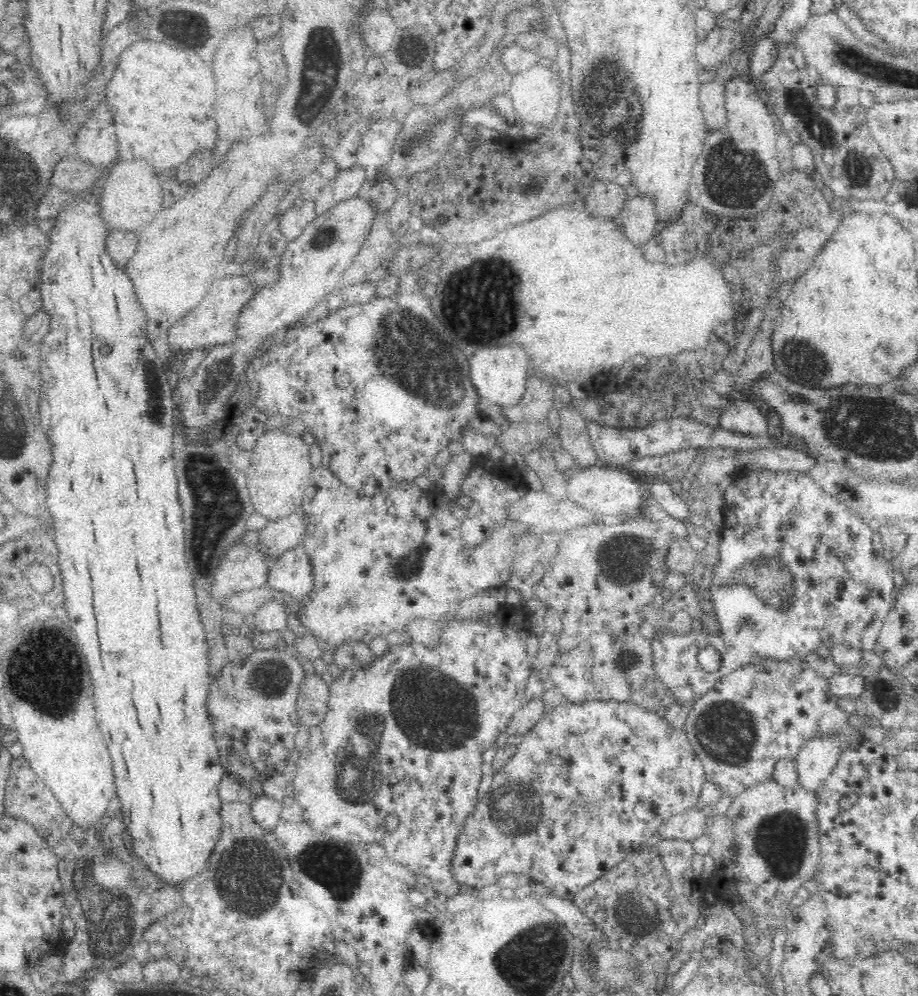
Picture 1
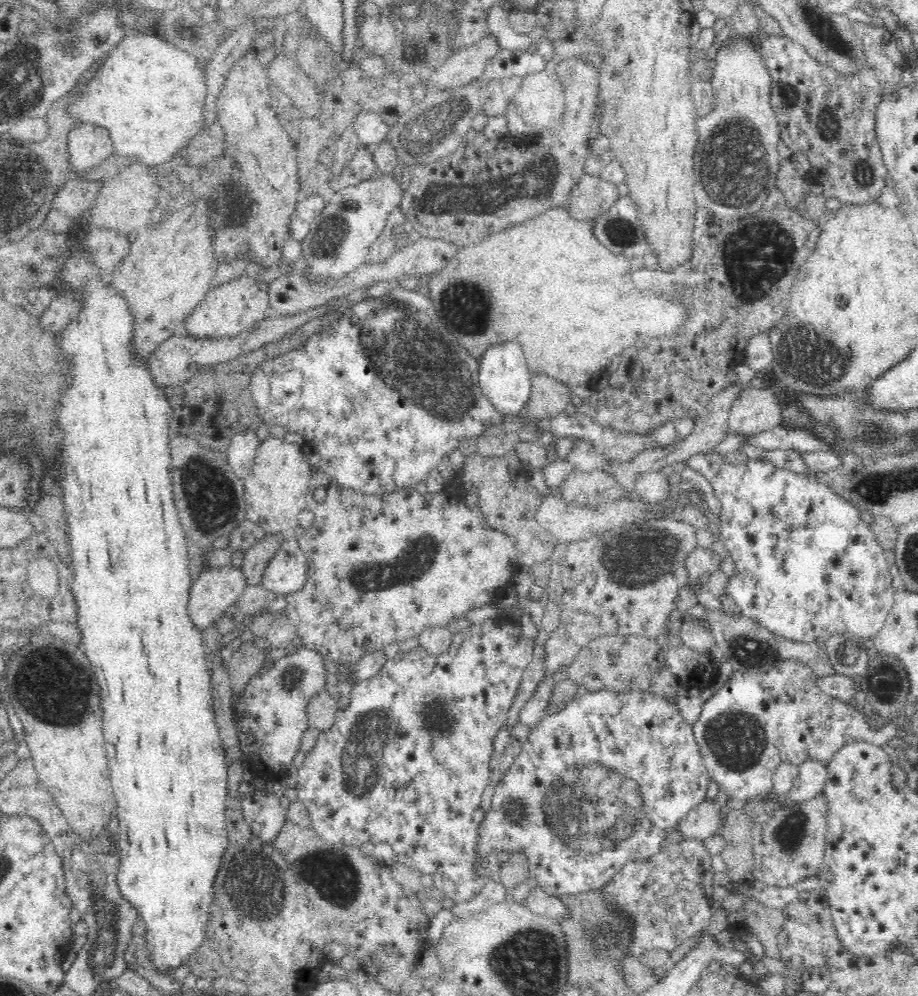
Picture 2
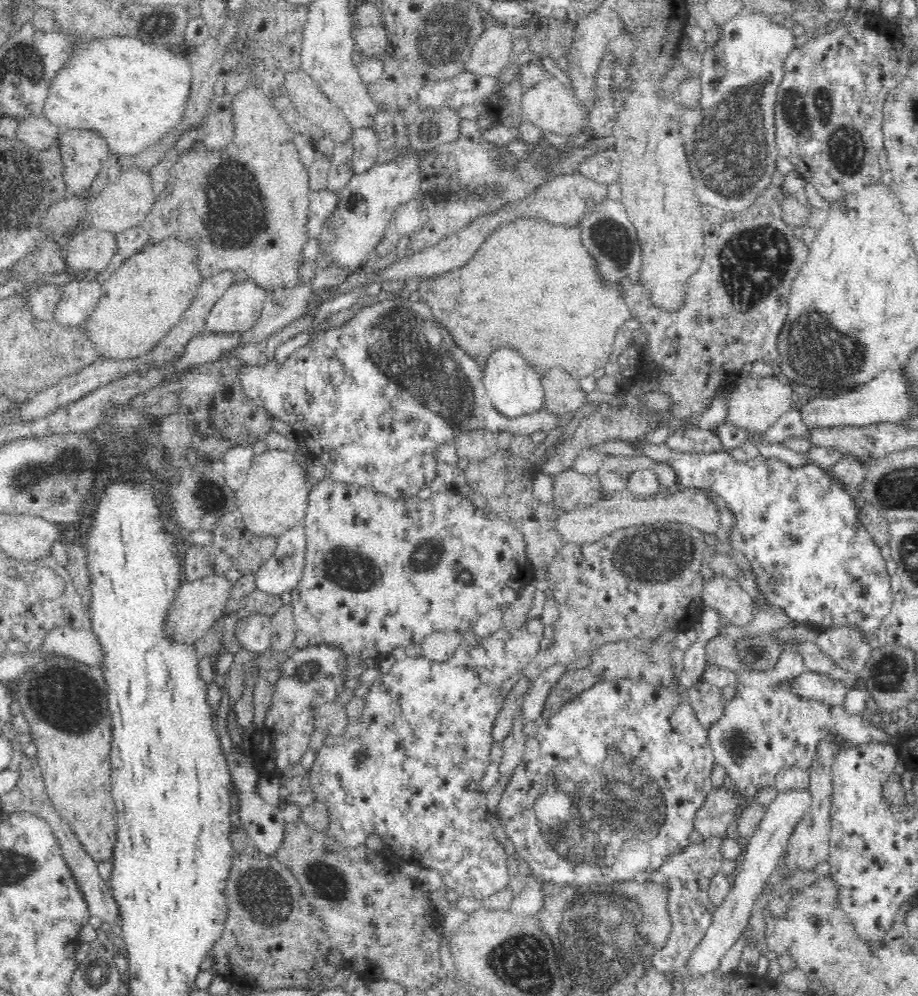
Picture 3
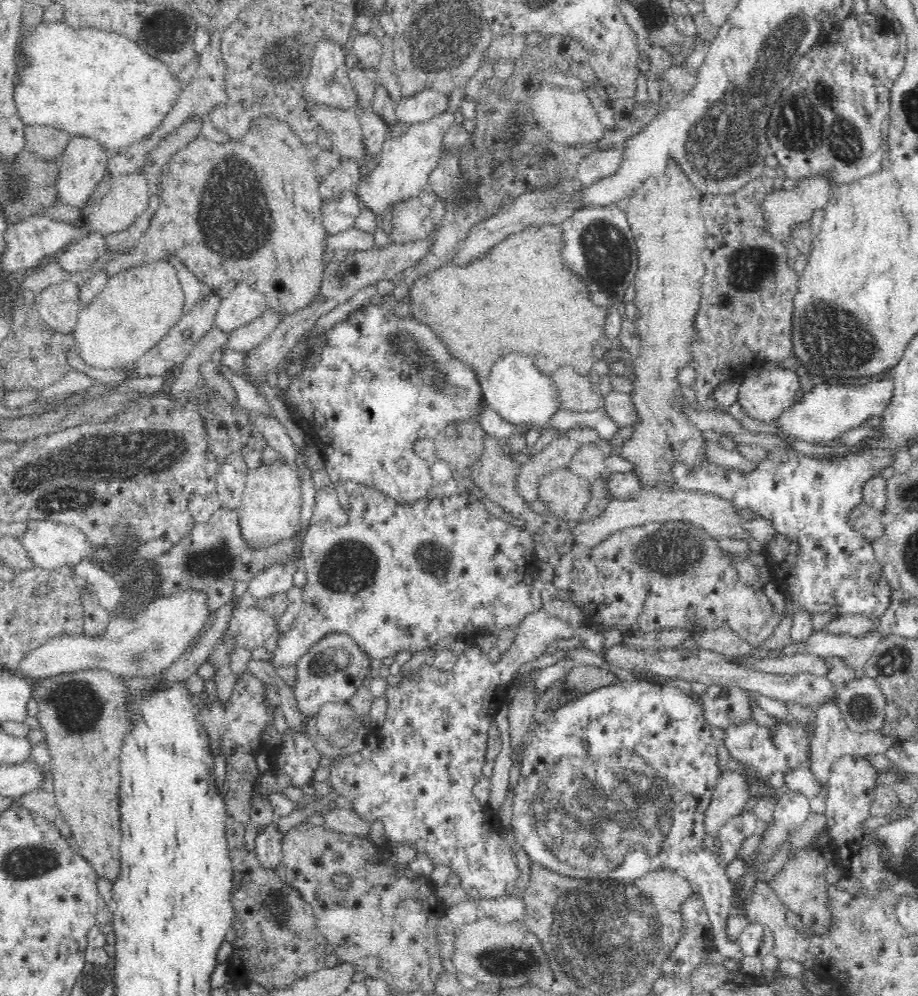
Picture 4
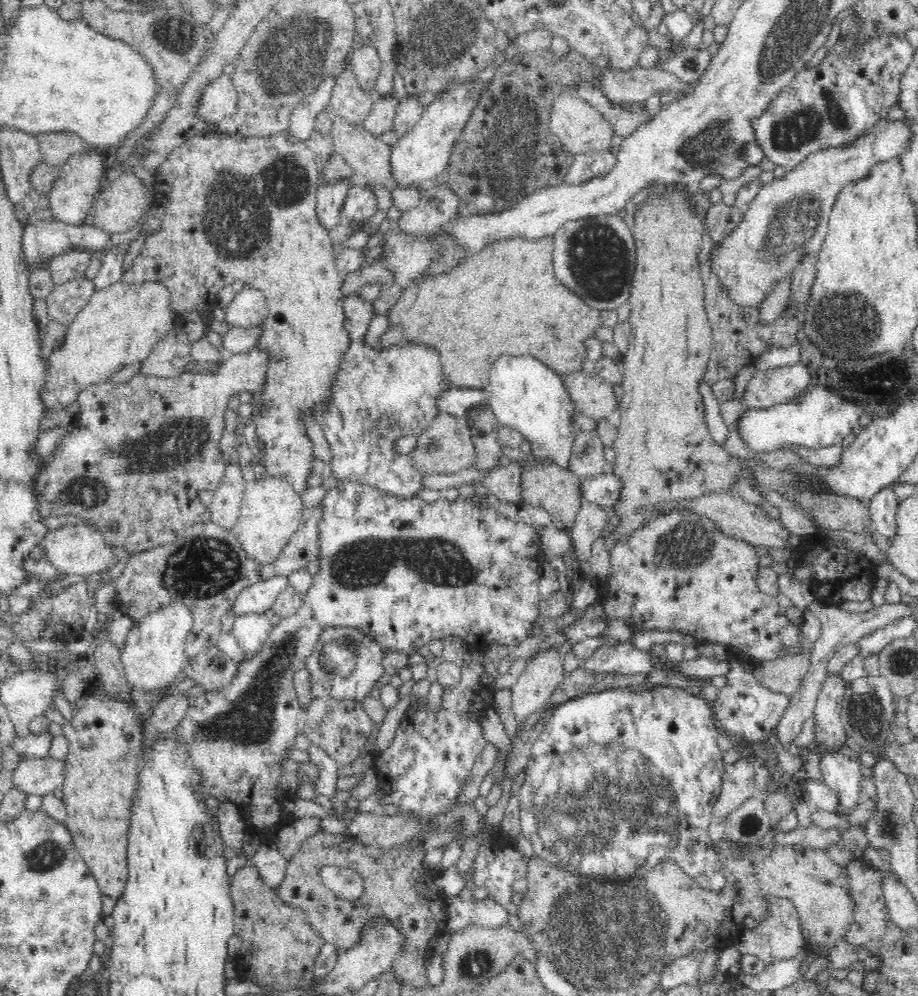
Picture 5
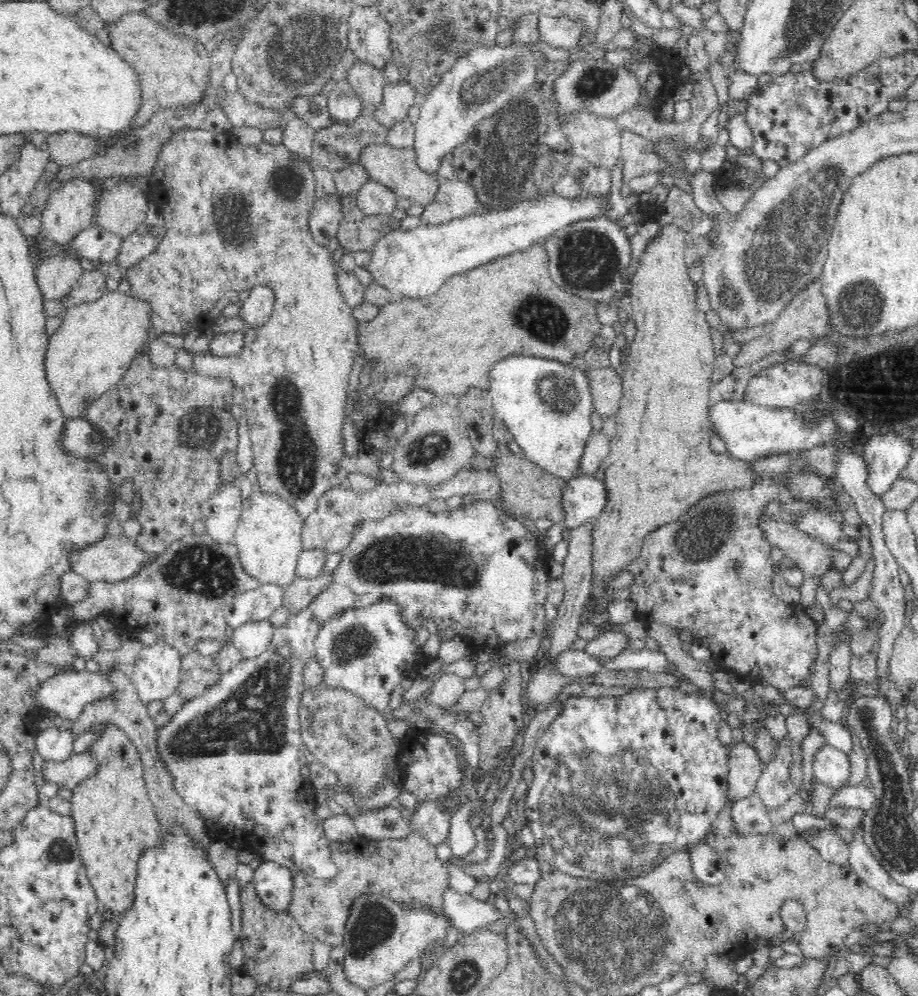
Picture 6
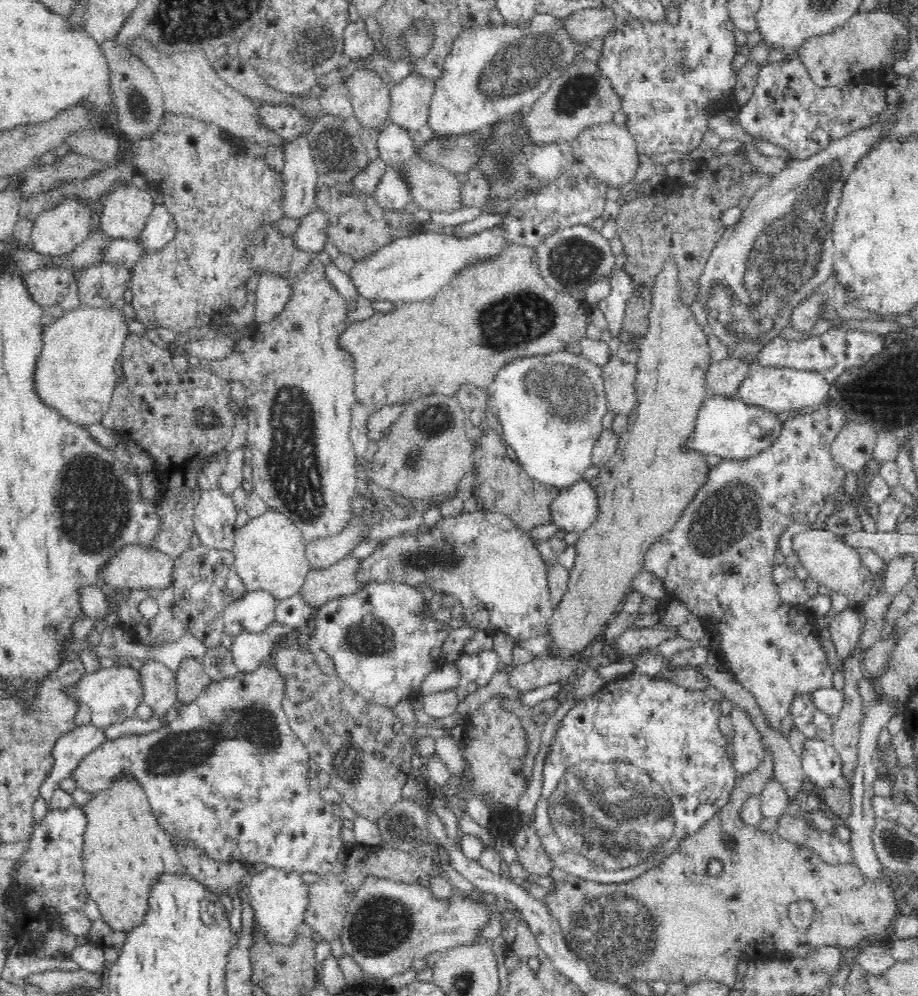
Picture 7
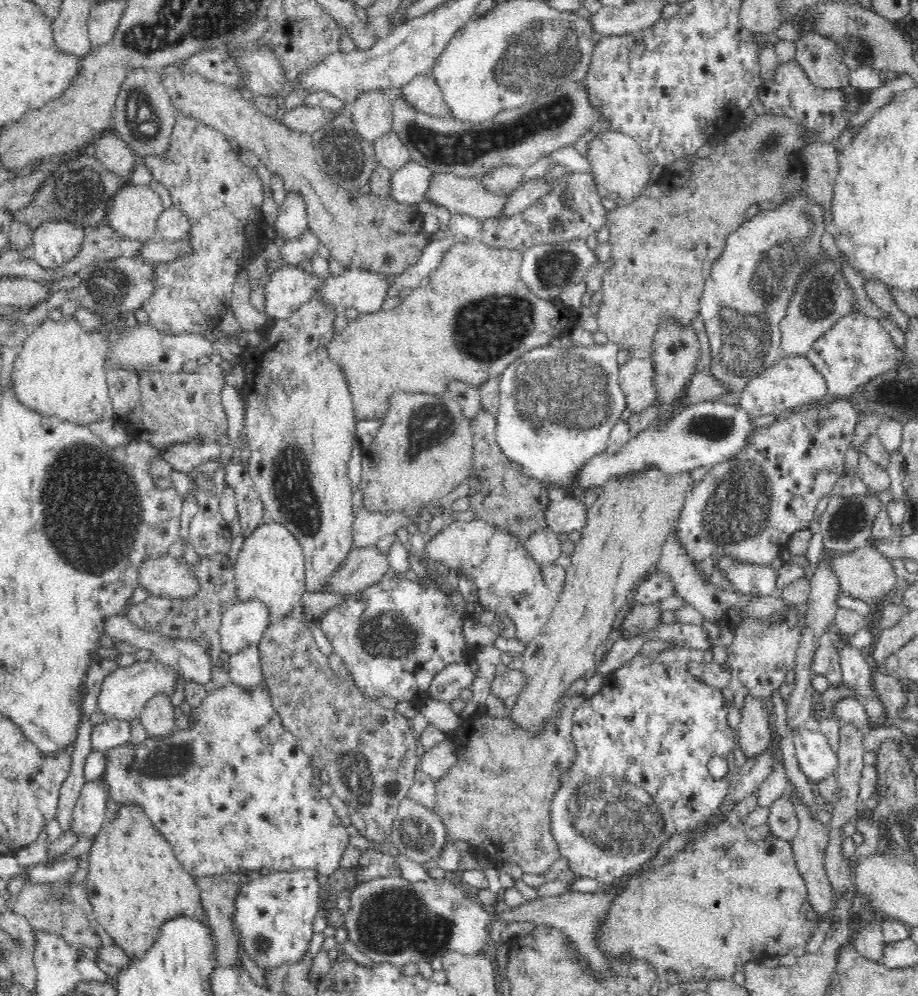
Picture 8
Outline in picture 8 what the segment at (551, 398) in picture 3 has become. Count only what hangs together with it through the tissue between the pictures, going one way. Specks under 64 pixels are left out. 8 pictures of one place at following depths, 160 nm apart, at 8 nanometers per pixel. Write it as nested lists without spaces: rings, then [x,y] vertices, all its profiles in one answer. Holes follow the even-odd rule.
[[[632,358],[626,364],[618,366],[617,383],[623,394],[625,408],[630,412],[639,413],[653,404],[653,374],[651,358]]]

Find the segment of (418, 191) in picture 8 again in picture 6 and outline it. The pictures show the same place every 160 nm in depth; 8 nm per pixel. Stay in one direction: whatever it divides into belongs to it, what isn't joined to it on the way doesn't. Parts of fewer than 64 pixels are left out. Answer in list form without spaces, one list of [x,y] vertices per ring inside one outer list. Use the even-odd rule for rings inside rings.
[[[366,181],[354,193],[355,205],[364,215],[389,216],[396,208],[397,197],[378,182]]]

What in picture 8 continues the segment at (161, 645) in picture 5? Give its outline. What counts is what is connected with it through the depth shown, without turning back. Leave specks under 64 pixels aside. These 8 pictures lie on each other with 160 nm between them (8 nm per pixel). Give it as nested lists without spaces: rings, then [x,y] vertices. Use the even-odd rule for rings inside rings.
[[[156,693],[146,702],[139,719],[150,738],[166,736],[175,729],[174,710],[168,693]]]

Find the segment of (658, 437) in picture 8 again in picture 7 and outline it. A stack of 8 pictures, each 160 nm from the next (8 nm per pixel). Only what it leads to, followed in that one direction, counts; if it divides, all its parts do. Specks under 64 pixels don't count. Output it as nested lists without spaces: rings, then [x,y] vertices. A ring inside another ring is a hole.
[[[709,395],[700,407],[694,436],[686,447],[696,447],[705,456],[720,456],[724,460],[747,459],[770,448],[780,436],[782,426],[782,420],[768,408],[748,404],[735,396]]]

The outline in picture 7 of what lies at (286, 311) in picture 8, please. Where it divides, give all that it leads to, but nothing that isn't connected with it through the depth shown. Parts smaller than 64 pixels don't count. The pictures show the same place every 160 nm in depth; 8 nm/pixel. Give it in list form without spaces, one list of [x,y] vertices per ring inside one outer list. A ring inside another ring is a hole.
[[[266,273],[258,280],[256,302],[254,302],[254,324],[267,324],[277,314],[282,312],[288,298],[292,296],[290,283],[275,274]]]

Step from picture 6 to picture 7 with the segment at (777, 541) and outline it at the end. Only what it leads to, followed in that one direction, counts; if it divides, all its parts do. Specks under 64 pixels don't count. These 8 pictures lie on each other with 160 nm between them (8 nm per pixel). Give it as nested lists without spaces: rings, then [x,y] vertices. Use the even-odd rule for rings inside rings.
[[[814,527],[809,530],[793,534],[790,538],[793,554],[798,556],[802,566],[806,568],[818,584],[824,584],[830,591],[840,591],[850,599],[850,606],[854,602],[867,599],[879,584],[881,575],[872,574],[861,561],[856,548],[848,546],[824,527]]]

